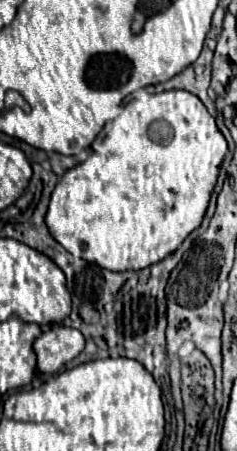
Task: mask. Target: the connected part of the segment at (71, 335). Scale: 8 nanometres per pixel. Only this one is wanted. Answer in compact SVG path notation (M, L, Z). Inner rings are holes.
M54 324L34 340L34 352L38 356L38 370L42 374L55 374L85 347L85 338L76 328Z

